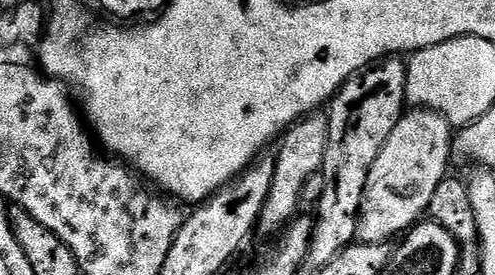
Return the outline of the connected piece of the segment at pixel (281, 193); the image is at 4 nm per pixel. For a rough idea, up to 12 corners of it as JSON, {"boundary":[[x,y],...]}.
{"boundary":[[328,115],[285,129],[260,231],[276,237],[302,207],[303,182],[321,171]]}

